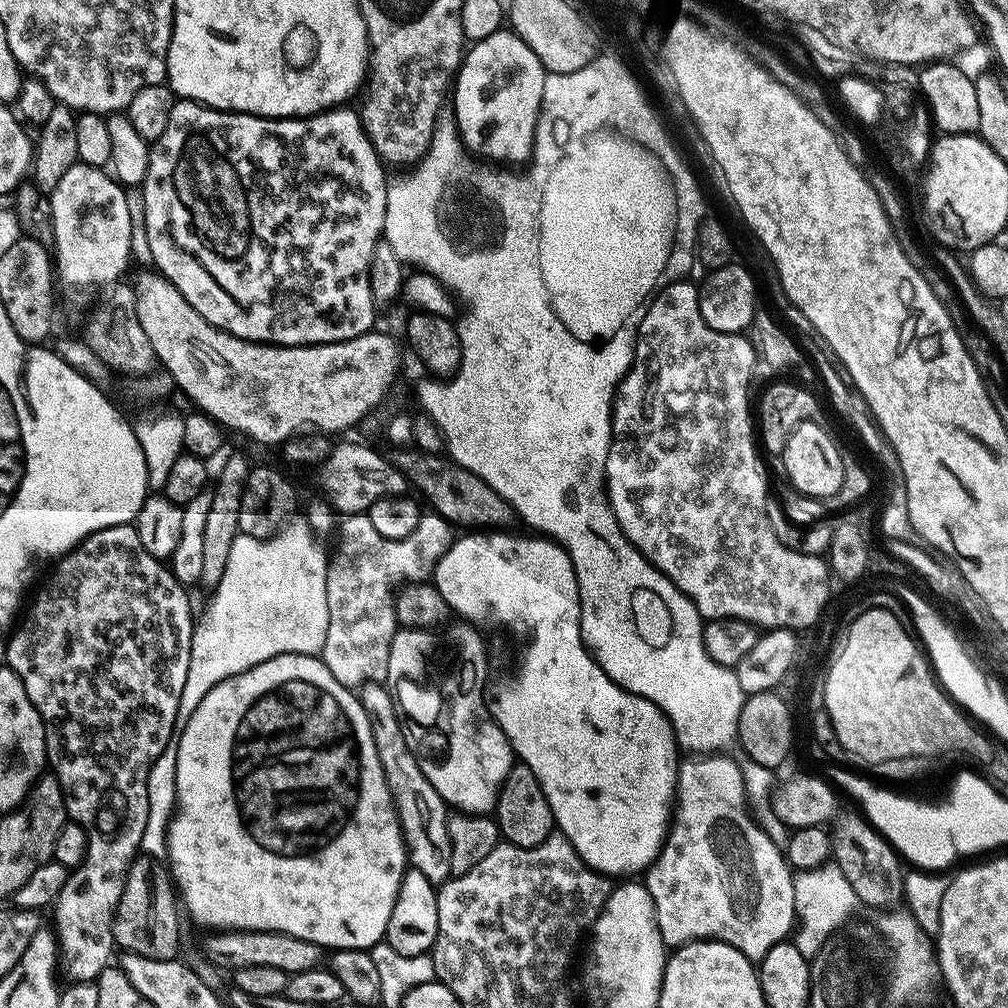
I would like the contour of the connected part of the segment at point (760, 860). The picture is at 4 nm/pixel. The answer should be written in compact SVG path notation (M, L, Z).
M704 754L679 765L674 815L660 856L643 877L658 918L665 945L675 950L694 940L717 940L734 946L744 957L759 962L770 946L789 939L796 919L794 872L785 853L774 846L752 818L744 799L744 773L728 754Z

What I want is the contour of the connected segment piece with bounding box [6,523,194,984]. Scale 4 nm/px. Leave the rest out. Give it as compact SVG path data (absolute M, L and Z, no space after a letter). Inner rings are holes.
M135 523L110 526L90 534L67 556L59 557L55 564L56 569L53 570L52 577L45 582L44 589L37 594L28 617L24 621L23 619L19 621L20 629L18 629L18 624L6 641L6 647L8 647L6 664L14 670L14 674L18 674L18 678L22 678L22 686L26 686L26 694L30 694L30 702L34 702L34 710L38 710L42 718L48 751L47 763L57 782L60 783L61 790L64 791L68 819L71 823L82 826L86 834L88 845L84 860L77 868L69 871L66 886L62 886L54 905L54 911L56 911L54 935L58 945L58 968L63 979L65 976L65 981L78 984L87 980L95 982L102 974L102 970L106 970L113 963L112 918L116 914L116 906L124 889L124 878L128 873L128 867L132 865L133 860L141 851L142 833L146 830L146 814L150 810L146 786L150 778L152 763L160 757L162 750L166 750L168 744L173 743L174 733L178 728L176 723L178 702L182 698L182 686L186 686L186 670L190 666L194 615L192 616L192 604L188 601L189 589L178 582L178 578L165 561L154 558L154 554L150 554L150 550L142 546L142 538L138 538Z

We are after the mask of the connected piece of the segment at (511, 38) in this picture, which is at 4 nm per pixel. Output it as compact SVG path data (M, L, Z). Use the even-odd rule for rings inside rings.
M511 30L475 41L463 53L450 96L450 104L452 100L456 107L456 129L465 148L488 162L525 161L532 153L545 75L538 54Z

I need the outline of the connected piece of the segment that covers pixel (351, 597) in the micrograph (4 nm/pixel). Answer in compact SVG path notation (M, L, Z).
M348 514L340 524L336 545L330 548L328 573L326 574L326 606L330 610L330 626L327 627L326 643L321 660L338 682L347 688L357 689L368 683L385 683L389 672L390 646L396 637L396 596L398 586L419 584L435 573L436 564L446 554L454 539L453 525L437 514L421 515L418 526L406 538L391 540L382 538L374 530L374 522L366 514Z

